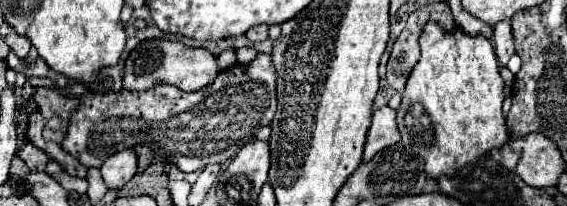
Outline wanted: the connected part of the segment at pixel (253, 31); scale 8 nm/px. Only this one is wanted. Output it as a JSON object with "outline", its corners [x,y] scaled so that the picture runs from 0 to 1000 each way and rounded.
{"outline":[[[455,117],[434,155],[434,184],[444,204],[459,204],[473,184],[473,117]]]}

